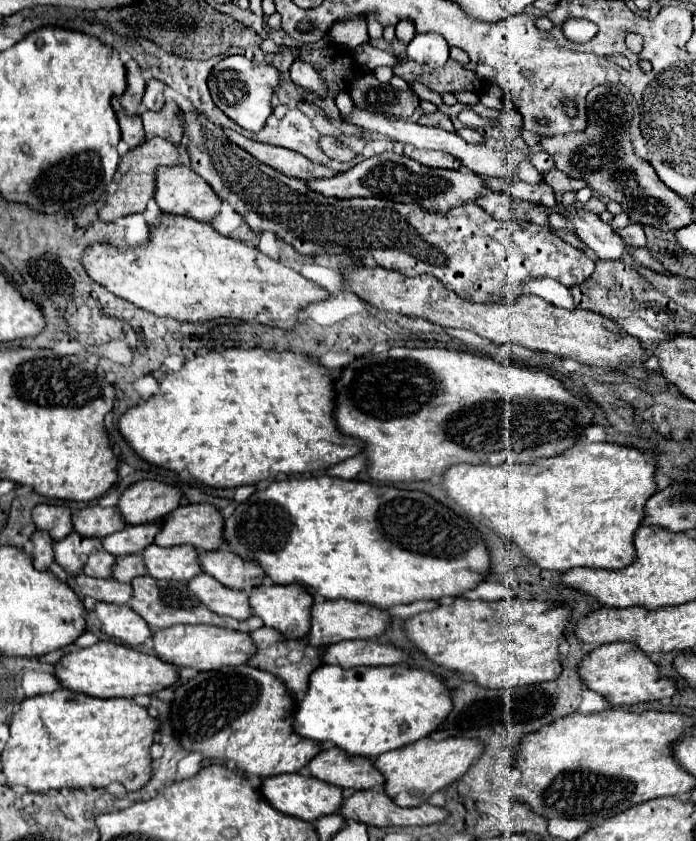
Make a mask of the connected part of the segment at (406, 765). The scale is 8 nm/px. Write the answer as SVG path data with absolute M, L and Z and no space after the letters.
M423 738L409 746L389 750L389 752L377 756L375 768L385 776L385 792L399 806L419 806L419 804L427 802L431 794L457 782L481 758L483 750L485 750L485 744L481 744L481 740Z

